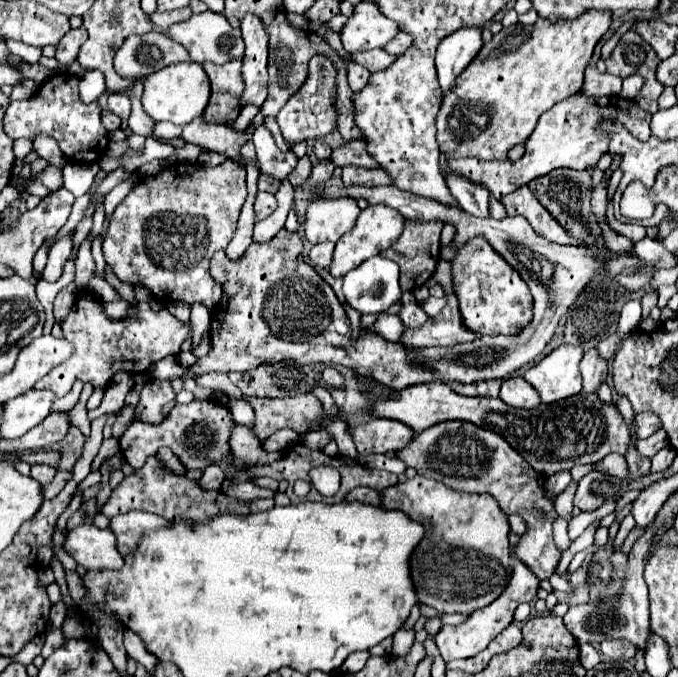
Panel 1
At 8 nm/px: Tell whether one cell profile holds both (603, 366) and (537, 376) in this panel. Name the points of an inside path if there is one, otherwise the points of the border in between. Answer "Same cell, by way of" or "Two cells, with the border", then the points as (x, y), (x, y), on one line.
Two cells, with the border (582, 392), (582, 378), (580, 378), (579, 363), (581, 362), (581, 359), (583, 358), (583, 355), (586, 352)

